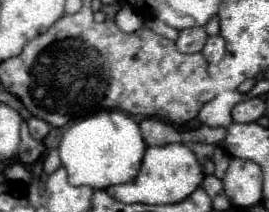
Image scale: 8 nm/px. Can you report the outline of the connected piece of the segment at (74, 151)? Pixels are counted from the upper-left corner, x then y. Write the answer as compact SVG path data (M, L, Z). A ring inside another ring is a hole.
M102 110L90 118L74 122L64 132L58 154L62 166L68 172L72 186L92 186L92 188L108 188L114 184L132 182L142 166L142 158L146 152L146 142L140 134L138 124L120 110Z

